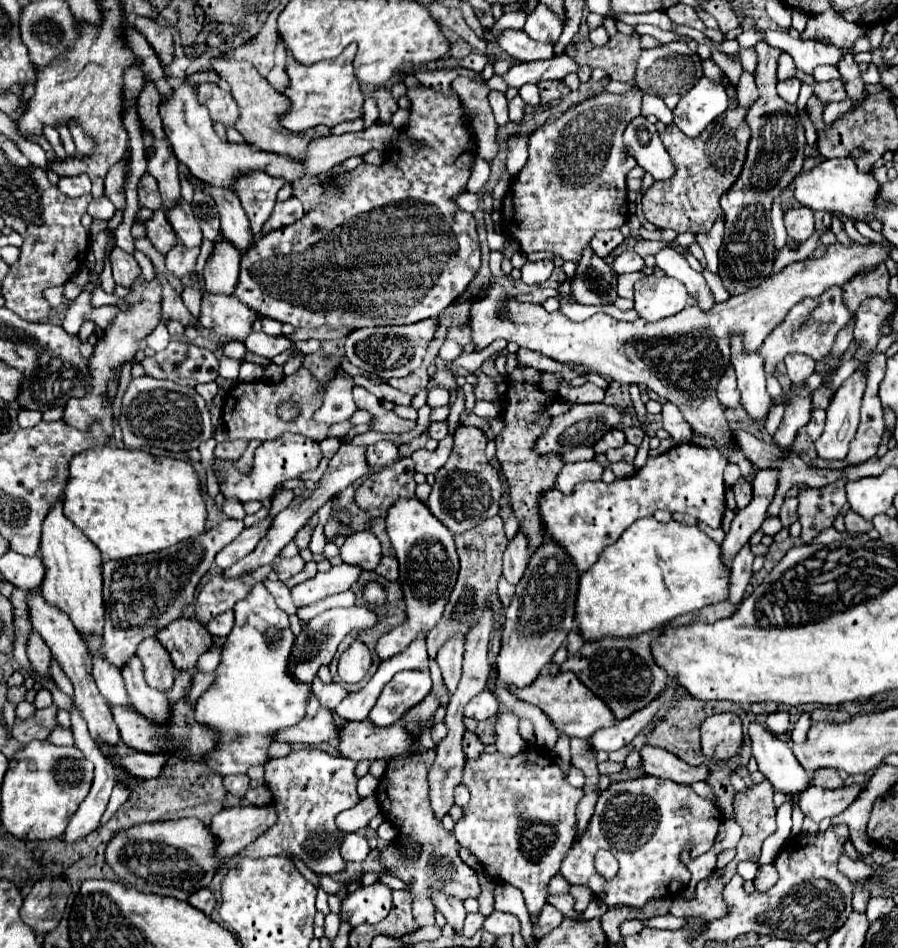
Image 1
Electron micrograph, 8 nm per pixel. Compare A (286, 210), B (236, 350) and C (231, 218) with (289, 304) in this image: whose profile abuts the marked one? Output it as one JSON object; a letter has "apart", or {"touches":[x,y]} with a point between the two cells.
{"A":{"touches":[282,227]},"B":"apart","C":{"touches":[251,246]}}

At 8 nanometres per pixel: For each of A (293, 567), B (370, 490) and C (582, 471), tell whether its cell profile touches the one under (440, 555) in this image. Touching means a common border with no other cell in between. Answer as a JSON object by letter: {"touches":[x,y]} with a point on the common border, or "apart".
{"A":"apart","B":{"touches":[396,501]},"C":"apart"}

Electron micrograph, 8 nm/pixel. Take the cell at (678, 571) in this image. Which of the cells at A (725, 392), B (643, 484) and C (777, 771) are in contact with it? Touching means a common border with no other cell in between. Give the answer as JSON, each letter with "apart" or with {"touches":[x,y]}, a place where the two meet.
{"A":"apart","B":{"touches":[616,541]},"C":"apart"}

